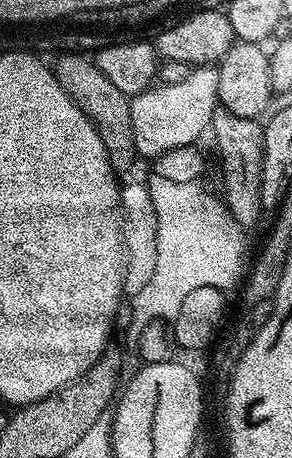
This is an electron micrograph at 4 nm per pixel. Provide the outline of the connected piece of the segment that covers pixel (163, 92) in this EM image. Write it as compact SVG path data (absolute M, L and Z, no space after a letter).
M198 64L180 84L159 85L130 98L132 136L143 159L157 160L163 154L182 147L193 147L202 133L211 129L213 110L218 101L218 68L214 64Z

